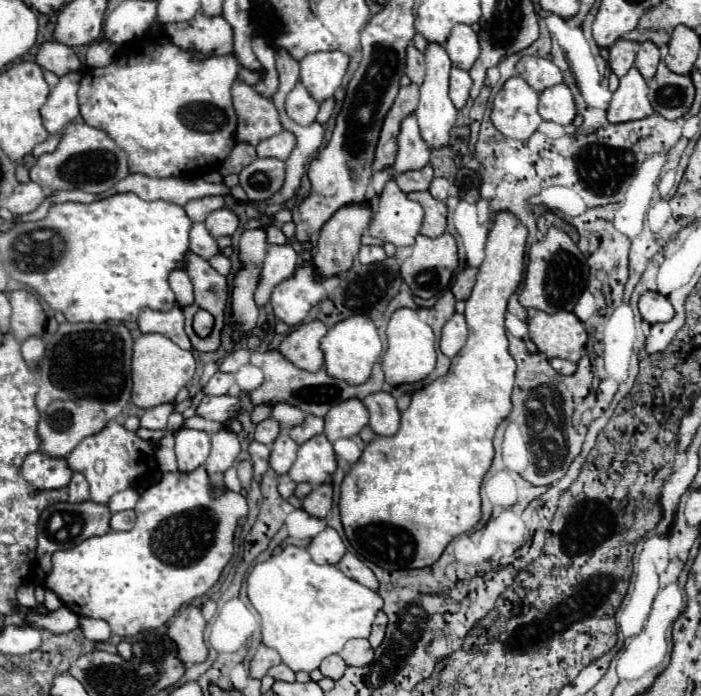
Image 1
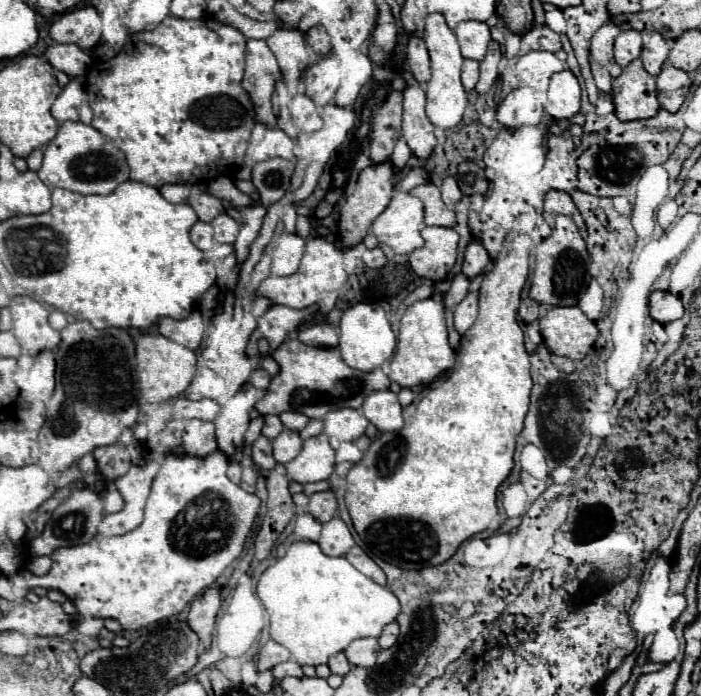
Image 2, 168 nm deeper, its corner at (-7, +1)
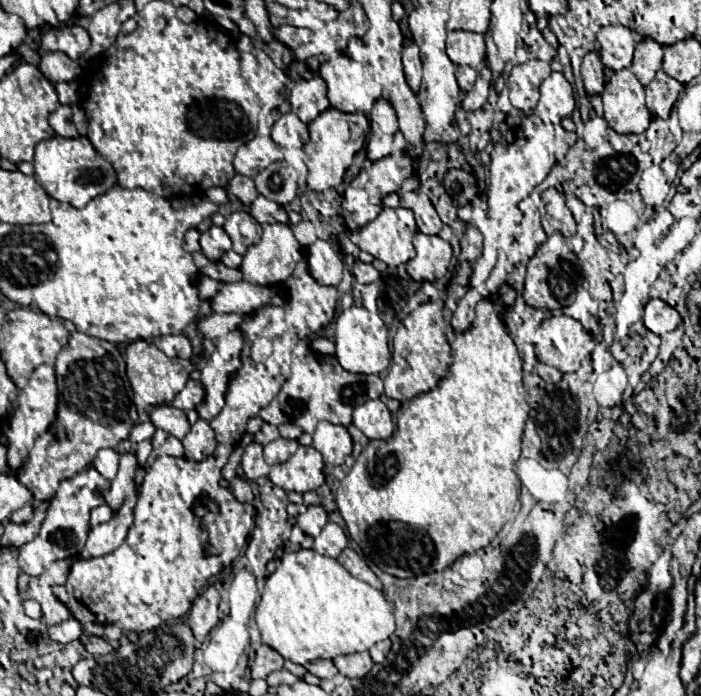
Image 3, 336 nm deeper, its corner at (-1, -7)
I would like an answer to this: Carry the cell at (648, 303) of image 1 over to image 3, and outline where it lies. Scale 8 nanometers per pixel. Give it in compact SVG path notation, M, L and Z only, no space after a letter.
M650 299L646 303L646 309L644 309L644 325L656 333L656 335L662 335L662 333L668 333L668 331L674 331L680 323L682 323L682 317L678 315L676 309L672 309L670 305L666 305L664 301L660 299Z

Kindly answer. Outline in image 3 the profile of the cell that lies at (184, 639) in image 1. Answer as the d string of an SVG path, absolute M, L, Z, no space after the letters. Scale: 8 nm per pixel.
M208 587L204 589L204 593L194 601L192 609L190 609L190 615L188 615L188 625L196 637L198 643L202 643L210 629L220 621L220 615L218 615L218 589L216 587Z

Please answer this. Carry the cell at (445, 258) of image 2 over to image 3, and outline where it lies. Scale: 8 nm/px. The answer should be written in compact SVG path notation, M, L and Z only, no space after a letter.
M418 231L414 235L414 249L416 257L406 263L406 271L414 281L438 281L448 273L453 250L444 239Z

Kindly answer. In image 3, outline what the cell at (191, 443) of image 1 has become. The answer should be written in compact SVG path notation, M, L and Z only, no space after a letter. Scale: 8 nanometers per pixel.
M198 419L190 433L184 437L184 457L192 459L192 461L202 461L208 455L212 455L212 451L216 449L216 439L214 439L214 431L210 429L210 425L204 419Z

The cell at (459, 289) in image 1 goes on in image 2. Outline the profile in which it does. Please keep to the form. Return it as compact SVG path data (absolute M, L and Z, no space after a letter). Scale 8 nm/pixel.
M474 239L474 241L468 245L466 253L464 253L462 273L464 273L468 279L474 279L476 275L484 273L484 269L486 269L486 265L488 265L488 261L490 261L488 251L486 251L486 249L484 249L484 247Z

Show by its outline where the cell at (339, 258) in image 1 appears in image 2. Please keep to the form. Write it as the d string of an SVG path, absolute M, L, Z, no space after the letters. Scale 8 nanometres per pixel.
M380 163L380 165L372 165L366 167L356 183L356 191L352 195L348 195L346 199L342 199L340 207L338 207L338 229L340 229L340 237L342 237L342 245L344 247L352 247L364 241L364 237L370 231L370 225L374 223L374 219L388 207L390 203L390 195L392 195L392 177L394 177L394 167L392 163Z

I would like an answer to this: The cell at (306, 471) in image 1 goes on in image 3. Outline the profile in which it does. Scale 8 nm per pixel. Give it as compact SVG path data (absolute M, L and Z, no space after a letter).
M300 445L288 461L272 467L268 479L276 487L280 487L288 493L290 491L296 491L296 493L316 491L326 481L322 455L314 447Z

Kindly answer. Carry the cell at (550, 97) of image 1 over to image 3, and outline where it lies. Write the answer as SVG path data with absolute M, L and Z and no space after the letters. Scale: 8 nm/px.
M550 73L540 85L540 101L536 113L544 123L560 123L574 111L574 91L562 73Z

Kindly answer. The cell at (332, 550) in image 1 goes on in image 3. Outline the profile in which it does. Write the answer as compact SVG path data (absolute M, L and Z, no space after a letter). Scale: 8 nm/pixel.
M326 523L322 533L314 539L314 551L328 557L338 557L348 547L348 537L336 523Z

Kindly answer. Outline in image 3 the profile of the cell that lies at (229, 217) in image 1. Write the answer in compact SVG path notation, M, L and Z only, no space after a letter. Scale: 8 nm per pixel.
M212 225L208 231L202 233L200 247L202 247L202 253L210 261L218 261L226 251L232 249L232 241L230 241L230 237L226 235L226 231L222 227Z

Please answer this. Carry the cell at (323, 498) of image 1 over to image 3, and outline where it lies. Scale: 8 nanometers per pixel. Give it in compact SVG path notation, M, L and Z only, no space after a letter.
M320 505L306 507L306 511L296 517L296 525L310 537L320 535L320 531L324 529L326 523L328 523L328 515Z

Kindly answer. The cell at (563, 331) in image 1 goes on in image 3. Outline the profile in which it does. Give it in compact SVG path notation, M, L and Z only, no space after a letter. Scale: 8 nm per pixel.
M552 315L540 323L532 339L540 359L562 373L574 373L592 353L594 339L568 315Z

